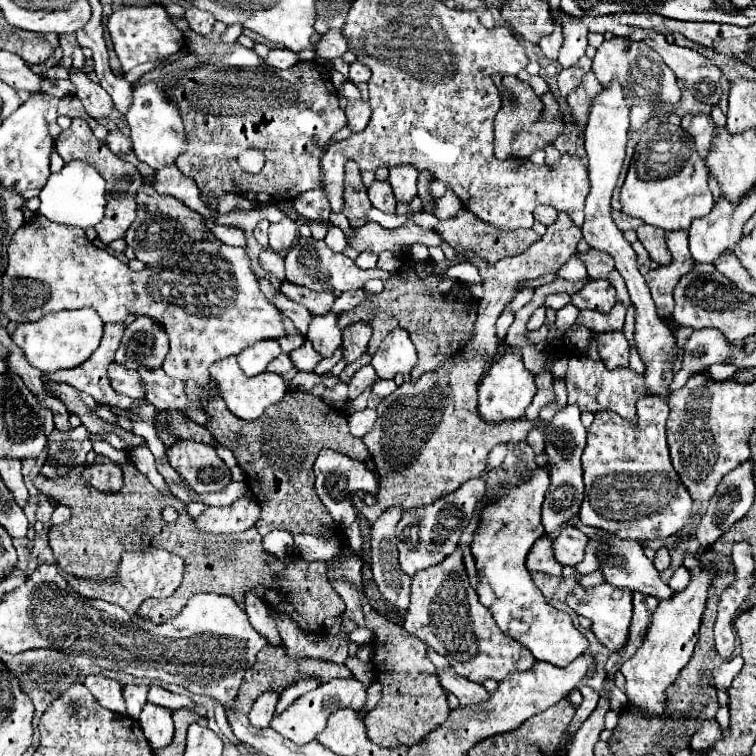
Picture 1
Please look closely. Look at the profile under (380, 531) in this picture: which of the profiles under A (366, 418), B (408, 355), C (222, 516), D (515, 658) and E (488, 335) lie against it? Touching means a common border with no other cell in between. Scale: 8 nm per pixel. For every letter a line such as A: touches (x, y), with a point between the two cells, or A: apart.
A: apart
B: apart
C: apart
D: touches (409, 592)
E: touches (387, 509)

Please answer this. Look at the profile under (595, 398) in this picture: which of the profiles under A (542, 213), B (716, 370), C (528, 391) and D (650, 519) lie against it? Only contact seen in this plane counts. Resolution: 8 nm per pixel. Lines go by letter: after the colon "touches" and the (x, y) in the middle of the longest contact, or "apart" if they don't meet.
A: apart
B: apart
C: apart
D: touches (621, 415)

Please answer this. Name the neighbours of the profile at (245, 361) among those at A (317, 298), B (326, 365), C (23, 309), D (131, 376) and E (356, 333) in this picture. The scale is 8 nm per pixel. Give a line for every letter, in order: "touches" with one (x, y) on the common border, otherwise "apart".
A: apart
B: apart
C: touches (255, 343)
D: apart
E: apart

